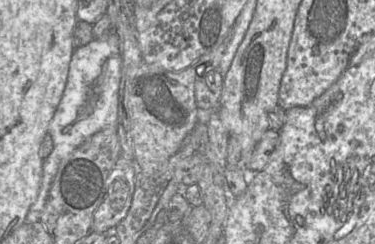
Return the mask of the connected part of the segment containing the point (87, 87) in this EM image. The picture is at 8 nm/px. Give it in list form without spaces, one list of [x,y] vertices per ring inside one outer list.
[[[114,31],[105,38],[93,39],[90,43],[74,49],[65,89],[48,125],[53,149],[42,162],[42,178],[38,196],[28,210],[25,223],[40,221],[49,189],[60,164],[93,134],[109,127],[116,127],[121,66],[120,44]]]

